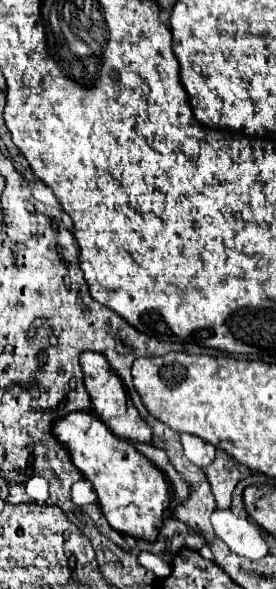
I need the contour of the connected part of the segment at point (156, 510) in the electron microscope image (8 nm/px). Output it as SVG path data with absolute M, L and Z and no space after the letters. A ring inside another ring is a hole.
M73 411L63 419L57 419L51 427L51 433L69 453L71 463L83 473L85 479L91 481L107 523L119 533L155 541L161 529L163 511L169 507L171 497L163 473L131 443L113 435L89 411Z

